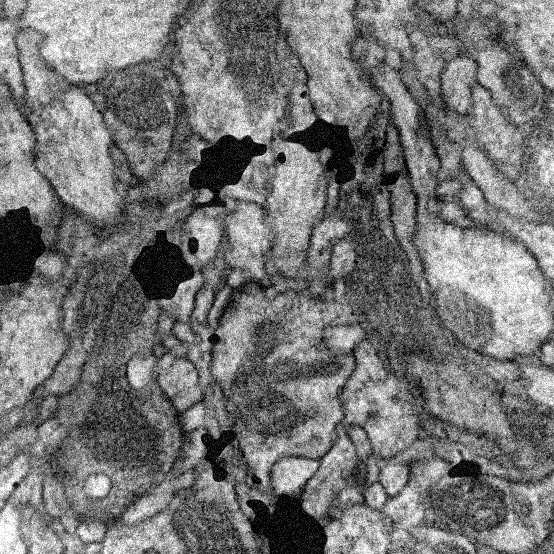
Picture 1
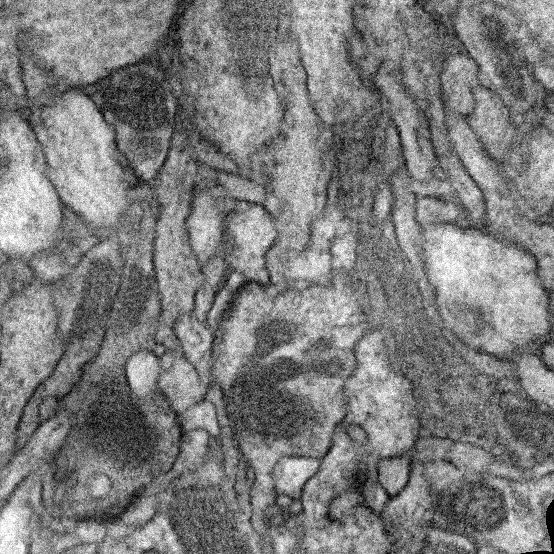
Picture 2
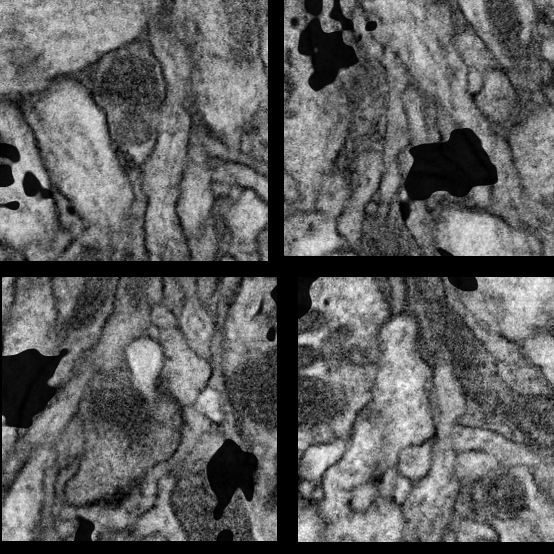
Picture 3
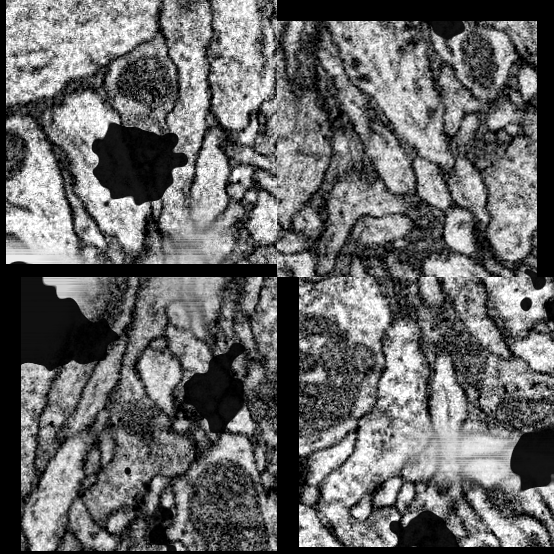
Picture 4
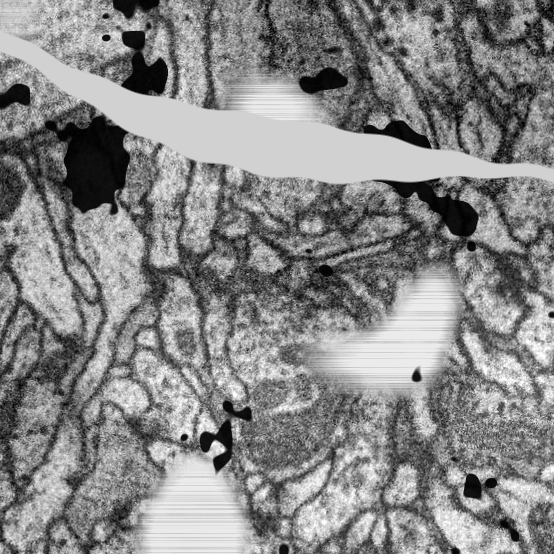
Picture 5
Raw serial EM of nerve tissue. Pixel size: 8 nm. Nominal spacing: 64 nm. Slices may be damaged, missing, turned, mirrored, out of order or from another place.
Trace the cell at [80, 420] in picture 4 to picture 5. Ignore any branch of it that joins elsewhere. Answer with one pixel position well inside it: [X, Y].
[113, 243]

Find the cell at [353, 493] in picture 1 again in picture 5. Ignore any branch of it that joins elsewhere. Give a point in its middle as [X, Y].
[333, 548]

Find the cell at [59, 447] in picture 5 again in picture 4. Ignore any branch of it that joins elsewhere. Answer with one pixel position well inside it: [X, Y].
[45, 519]

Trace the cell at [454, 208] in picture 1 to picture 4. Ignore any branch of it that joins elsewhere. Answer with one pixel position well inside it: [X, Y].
[369, 231]

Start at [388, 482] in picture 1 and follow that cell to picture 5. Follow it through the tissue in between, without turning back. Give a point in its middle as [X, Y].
[404, 489]

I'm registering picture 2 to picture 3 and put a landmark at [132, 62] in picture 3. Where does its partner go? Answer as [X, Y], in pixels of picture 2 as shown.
[141, 78]

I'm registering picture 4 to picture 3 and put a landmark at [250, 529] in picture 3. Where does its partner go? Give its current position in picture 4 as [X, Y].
[268, 539]

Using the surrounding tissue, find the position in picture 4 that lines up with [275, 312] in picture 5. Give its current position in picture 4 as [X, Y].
[303, 281]

